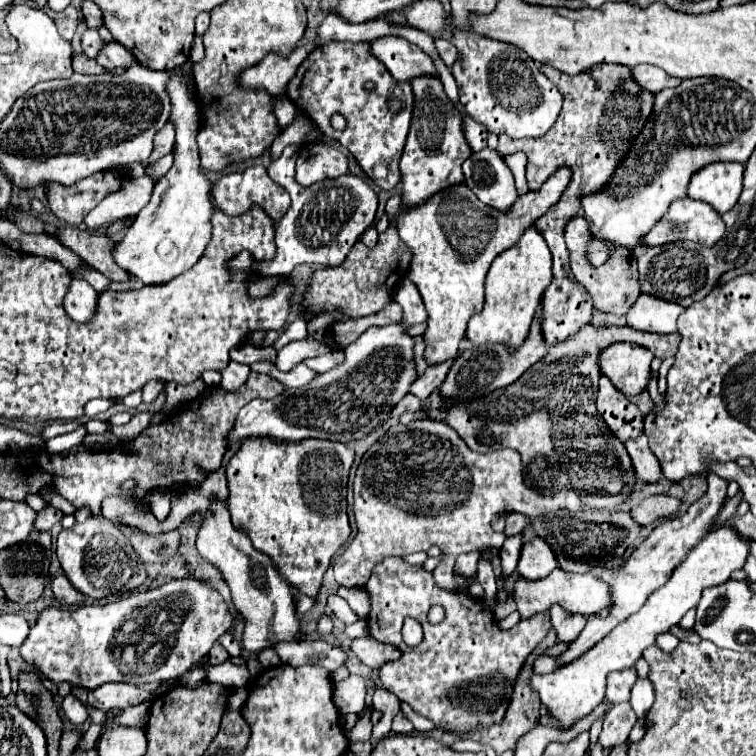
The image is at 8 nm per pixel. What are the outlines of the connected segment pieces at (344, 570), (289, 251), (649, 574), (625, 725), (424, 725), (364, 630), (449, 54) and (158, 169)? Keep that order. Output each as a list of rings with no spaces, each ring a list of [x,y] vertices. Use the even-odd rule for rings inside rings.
[[[422,419],[408,425],[390,427],[362,457],[356,477],[354,477],[354,517],[358,533],[346,547],[346,551],[336,559],[336,581],[344,587],[362,587],[370,579],[372,569],[382,563],[386,557],[398,557],[418,551],[428,551],[432,545],[438,545],[442,551],[441,562],[432,571],[436,585],[444,591],[468,593],[466,587],[460,587],[454,581],[454,561],[462,553],[482,551],[484,547],[500,549],[507,539],[504,533],[490,530],[490,521],[494,515],[506,513],[524,513],[524,515],[546,515],[552,509],[566,507],[568,511],[582,509],[582,503],[574,491],[560,491],[560,501],[552,497],[538,495],[536,491],[524,485],[522,477],[522,459],[520,453],[512,449],[498,449],[492,453],[474,453],[466,447],[460,435],[442,421]]]
[[[289,145],[280,155],[280,159],[276,159],[268,167],[270,179],[282,185],[292,197],[292,205],[288,213],[282,217],[282,221],[276,223],[274,259],[254,261],[254,257],[248,251],[240,251],[238,257],[226,263],[228,271],[236,273],[238,269],[238,273],[252,271],[258,277],[278,277],[278,275],[290,275],[302,263],[338,267],[346,261],[352,245],[360,239],[360,235],[374,223],[376,209],[378,209],[378,195],[364,179],[346,173],[330,181],[320,181],[312,187],[302,187],[295,180],[296,150],[299,150],[298,146]]]
[[[710,473],[708,475],[708,493],[702,499],[698,499],[694,505],[690,505],[688,511],[682,513],[680,517],[658,525],[650,533],[650,537],[646,541],[642,541],[642,545],[638,549],[632,551],[630,559],[620,569],[604,569],[602,571],[600,577],[604,577],[604,581],[610,587],[610,607],[608,607],[610,611],[606,617],[602,617],[602,615],[586,617],[586,627],[582,629],[582,633],[568,645],[568,649],[562,655],[558,655],[558,667],[564,667],[564,665],[576,661],[578,657],[582,657],[600,639],[604,639],[620,621],[624,621],[628,615],[636,613],[644,605],[644,601],[650,597],[650,593],[660,589],[670,579],[674,567],[678,567],[684,561],[686,553],[698,541],[702,541],[706,537],[724,499],[726,499],[726,481],[720,479],[718,475]]]
[[[618,703],[614,705],[604,719],[604,729],[598,737],[598,743],[602,745],[602,749],[612,749],[620,743],[628,741],[630,729],[634,727],[634,723],[638,721],[634,709],[630,707],[630,703]]]
[[[402,705],[402,713],[412,721],[412,725],[414,725],[414,729],[416,731],[420,731],[420,733],[428,733],[428,731],[432,731],[436,725],[434,723],[430,723],[426,717],[420,717],[418,713],[414,713],[408,705]]]
[[[356,621],[356,623],[352,623],[352,625],[346,625],[346,633],[348,633],[348,637],[352,637],[352,639],[364,637],[364,635],[368,635],[368,625],[366,625],[366,621]]]
[[[436,39],[434,41],[434,45],[436,45],[436,49],[438,49],[438,55],[440,55],[440,59],[450,67],[454,61],[456,61],[456,57],[458,57],[458,51],[456,51],[456,47],[454,45],[450,45],[450,41],[448,39]]]
[[[174,151],[170,153],[170,155],[164,155],[160,161],[156,161],[156,165],[152,167],[152,171],[154,171],[154,175],[164,175],[170,167],[172,167],[172,163],[174,163]]]

